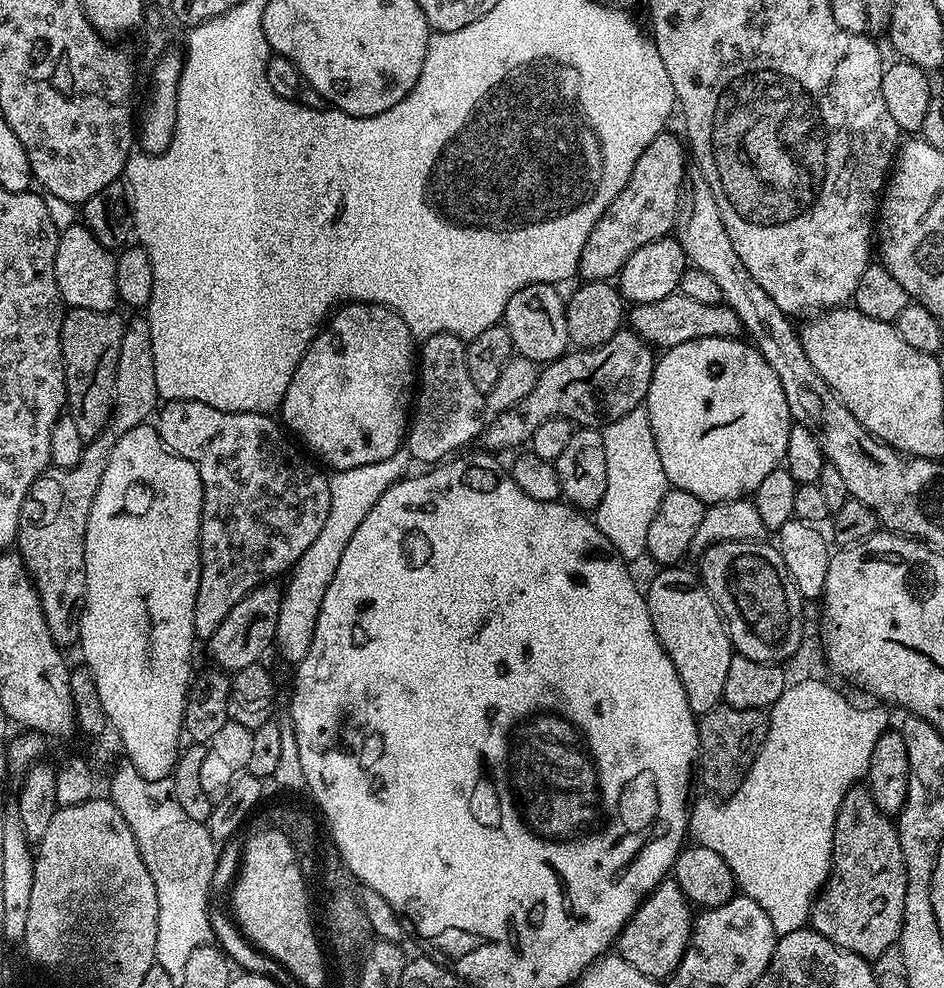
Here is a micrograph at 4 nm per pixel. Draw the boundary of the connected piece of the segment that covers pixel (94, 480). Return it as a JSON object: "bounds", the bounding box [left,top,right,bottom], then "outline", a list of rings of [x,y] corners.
{"bounds":[14,319,161,646],"outline":[[[129,319],[124,325],[112,403],[111,418],[99,436],[85,443],[82,458],[78,458],[78,466],[49,467],[30,486],[22,501],[14,548],[24,559],[26,570],[38,590],[46,626],[50,626],[54,642],[61,646],[75,645],[80,638],[80,615],[86,595],[86,522],[90,518],[90,506],[94,506],[94,494],[98,494],[106,462],[110,462],[116,439],[134,430],[134,426],[145,423],[149,419],[148,415],[152,416],[161,403],[158,386],[154,382],[154,350],[150,346],[147,319]]]}

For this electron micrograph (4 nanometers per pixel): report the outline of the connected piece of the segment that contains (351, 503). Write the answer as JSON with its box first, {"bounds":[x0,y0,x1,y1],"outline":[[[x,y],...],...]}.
{"bounds":[274,446,413,665],"outline":[[[401,446],[397,452],[390,454],[390,458],[382,458],[382,462],[370,462],[370,466],[354,466],[350,470],[331,473],[328,481],[330,514],[326,514],[326,522],[322,522],[322,530],[318,530],[318,538],[314,538],[314,542],[310,542],[310,546],[306,546],[306,554],[302,554],[302,558],[298,558],[298,562],[292,565],[290,575],[287,577],[288,585],[286,583],[283,585],[280,597],[274,648],[275,651],[280,651],[282,659],[289,660],[289,665],[300,664],[302,658],[306,658],[306,654],[310,650],[310,642],[314,642],[318,610],[322,610],[322,598],[326,598],[326,586],[330,586],[330,578],[334,578],[334,570],[338,570],[338,562],[342,562],[342,553],[346,551],[350,538],[354,538],[354,530],[358,530],[358,526],[362,526],[362,518],[366,518],[366,514],[370,514],[370,510],[374,510],[378,498],[382,498],[382,494],[386,494],[386,490],[390,490],[390,486],[394,486],[409,475],[411,468],[408,467],[413,467],[413,464],[413,458],[407,447]]]}

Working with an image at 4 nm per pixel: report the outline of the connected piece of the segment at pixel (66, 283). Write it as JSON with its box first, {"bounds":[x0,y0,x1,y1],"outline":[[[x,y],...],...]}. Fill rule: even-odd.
{"bounds":[54,222,118,312],"outline":[[[75,222],[68,229],[60,232],[60,241],[54,262],[56,285],[60,291],[61,301],[68,308],[98,310],[110,312],[117,307],[118,297],[115,282],[117,257],[90,234],[83,223]]]}

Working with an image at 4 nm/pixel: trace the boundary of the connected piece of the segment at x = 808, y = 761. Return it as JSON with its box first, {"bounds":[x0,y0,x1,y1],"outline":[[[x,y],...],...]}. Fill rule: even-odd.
{"bounds":[688,680,889,937],"outline":[[[811,680],[810,682],[802,682],[801,684],[789,684],[787,688],[784,689],[784,699],[779,700],[777,704],[774,705],[768,712],[768,733],[766,734],[766,742],[756,753],[756,760],[752,763],[752,768],[746,774],[746,778],[740,784],[740,787],[736,789],[735,792],[731,793],[727,797],[728,800],[725,804],[719,804],[716,799],[711,795],[704,796],[700,801],[693,803],[690,808],[690,815],[688,817],[688,831],[690,833],[691,839],[695,841],[695,843],[701,844],[702,846],[706,846],[710,850],[714,850],[714,854],[722,854],[722,858],[726,858],[726,866],[730,866],[730,870],[734,874],[734,878],[736,879],[736,887],[739,889],[743,895],[749,896],[750,898],[754,898],[754,902],[758,902],[758,906],[762,906],[762,910],[766,910],[766,914],[770,914],[770,922],[774,922],[774,930],[776,931],[777,937],[785,936],[786,934],[790,934],[794,930],[798,930],[799,928],[805,927],[809,923],[811,914],[812,914],[812,901],[815,900],[816,896],[819,894],[821,888],[824,887],[824,881],[828,879],[828,872],[832,869],[832,839],[834,838],[834,822],[836,821],[836,815],[838,814],[838,806],[842,806],[842,798],[846,798],[846,794],[853,786],[859,785],[861,781],[867,777],[868,767],[870,766],[870,754],[874,751],[874,742],[878,742],[878,738],[881,734],[889,727],[888,724],[888,716],[883,707],[877,706],[875,708],[855,708],[848,699],[844,697],[844,693],[839,692],[837,688],[831,688],[828,684],[823,684],[822,682],[814,682]]]}

